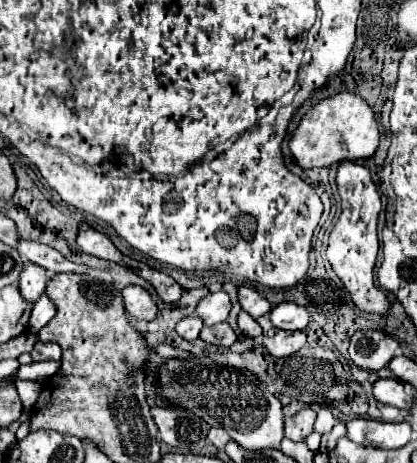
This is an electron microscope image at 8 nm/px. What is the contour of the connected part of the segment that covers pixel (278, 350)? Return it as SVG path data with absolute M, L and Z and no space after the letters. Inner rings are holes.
M266 315L260 317L258 323L264 329L264 347L274 357L294 355L296 351L300 351L306 345L306 333L302 333L302 331L276 329Z

